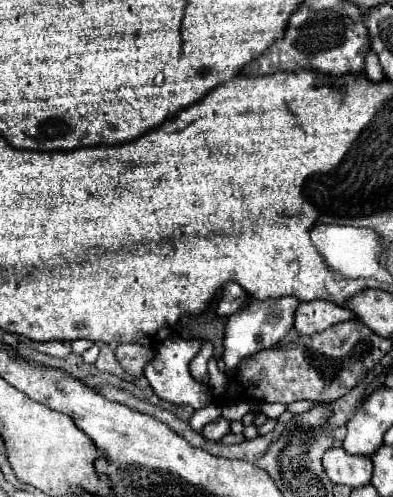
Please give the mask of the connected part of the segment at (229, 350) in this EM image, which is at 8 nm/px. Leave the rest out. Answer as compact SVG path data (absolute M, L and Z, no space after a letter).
M296 297L264 299L264 301L252 301L246 309L232 313L228 319L228 325L226 325L226 335L224 335L224 363L226 363L226 367L238 367L238 363L244 357L254 355L260 349L278 345L294 325L294 311L296 311L298 303L300 301Z

